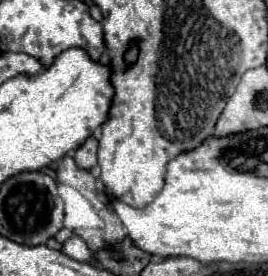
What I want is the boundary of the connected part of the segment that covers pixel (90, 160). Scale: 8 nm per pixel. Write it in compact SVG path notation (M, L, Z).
M93 136L75 152L75 162L83 170L91 170L93 166L97 166L97 140Z

